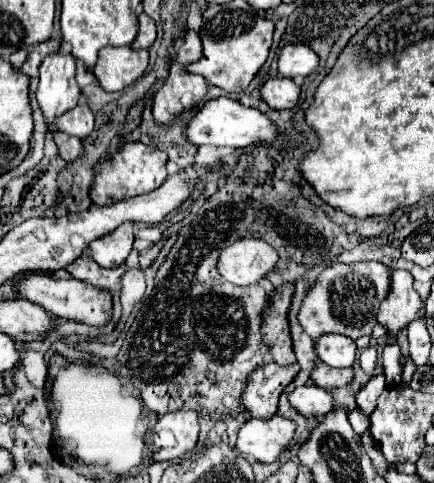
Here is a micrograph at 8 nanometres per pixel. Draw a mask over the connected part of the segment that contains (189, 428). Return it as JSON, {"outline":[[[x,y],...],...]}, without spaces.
{"outline":[[[175,411],[163,415],[157,425],[153,427],[153,433],[159,431],[171,431],[175,437],[173,447],[161,447],[153,451],[153,461],[175,461],[183,457],[185,453],[193,451],[199,435],[199,421],[195,411]]]}

